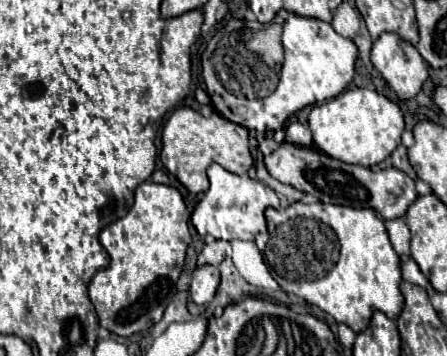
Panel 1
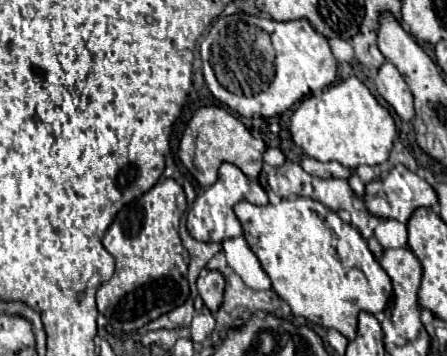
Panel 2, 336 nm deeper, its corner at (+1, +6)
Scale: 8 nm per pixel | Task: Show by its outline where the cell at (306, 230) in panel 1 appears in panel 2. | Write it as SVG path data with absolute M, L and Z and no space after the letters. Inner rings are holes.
M296 198L282 200L276 206L256 206L242 200L234 206L234 214L242 224L248 246L258 256L264 272L272 280L272 290L290 304L294 316L302 316L312 324L322 324L324 328L334 328L348 340L354 340L360 310L370 314L384 312L392 296L390 278L368 250L366 240L362 240L360 232L352 224L344 224L336 212L324 208L316 200Z

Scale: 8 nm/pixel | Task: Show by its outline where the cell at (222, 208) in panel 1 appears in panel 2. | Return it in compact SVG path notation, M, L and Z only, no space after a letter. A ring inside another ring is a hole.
M224 162L220 166L220 174L218 174L216 184L206 188L206 192L196 198L194 206L188 212L186 226L188 226L190 236L196 238L196 240L202 240L202 242L224 242L228 238L242 236L242 226L240 226L240 222L238 222L238 218L234 216L234 210L232 210L234 204L238 204L240 200L248 200L248 202L260 204L260 206L268 204L268 196L256 180L246 178L242 174L242 170L236 168L234 164Z

